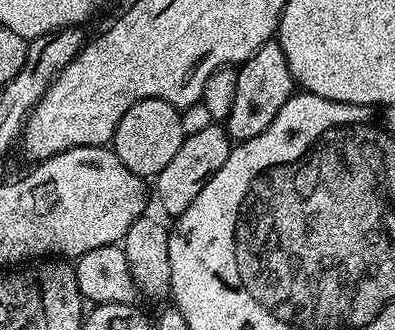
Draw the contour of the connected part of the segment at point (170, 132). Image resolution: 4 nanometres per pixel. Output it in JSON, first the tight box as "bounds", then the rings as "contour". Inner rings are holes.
{"bounds":[113,99,185,181],"contour":[[[142,99],[134,103],[125,113],[125,117],[121,117],[113,140],[113,150],[122,165],[144,181],[159,175],[161,169],[165,169],[165,165],[173,161],[185,138],[183,119],[179,115],[182,115],[180,108],[160,99]]]}

